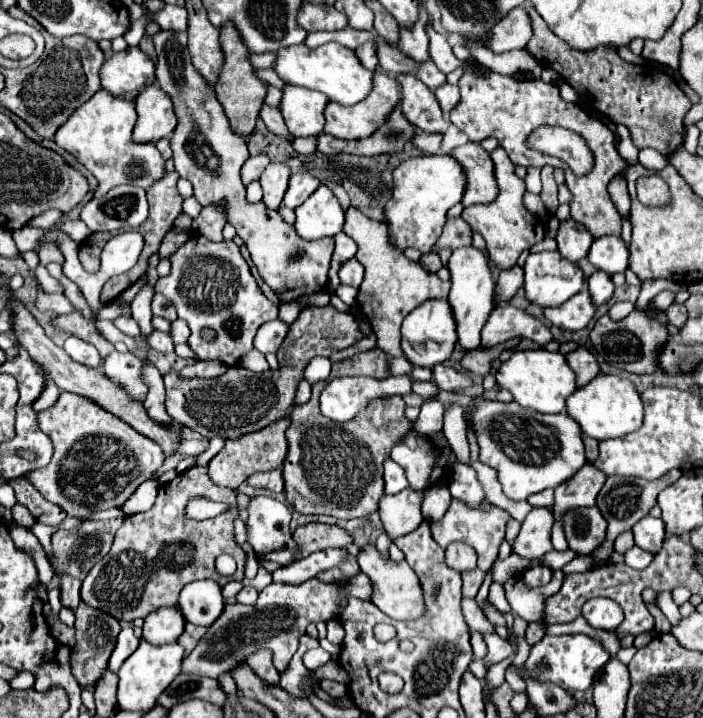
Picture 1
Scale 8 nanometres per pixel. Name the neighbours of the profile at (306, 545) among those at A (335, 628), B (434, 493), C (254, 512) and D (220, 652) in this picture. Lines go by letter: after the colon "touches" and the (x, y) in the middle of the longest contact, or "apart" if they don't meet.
A: apart
B: apart
C: touches (296, 545)
D: touches (319, 550)

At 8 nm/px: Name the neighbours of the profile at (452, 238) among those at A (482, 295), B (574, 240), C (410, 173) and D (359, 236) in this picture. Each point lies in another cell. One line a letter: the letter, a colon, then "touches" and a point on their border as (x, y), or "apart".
A: touches (461, 246)
B: apart
C: touches (440, 235)
D: apart

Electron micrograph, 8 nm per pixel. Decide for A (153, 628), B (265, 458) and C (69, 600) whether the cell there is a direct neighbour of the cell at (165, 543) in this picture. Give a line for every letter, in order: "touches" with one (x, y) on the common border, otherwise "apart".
A: touches (159, 609)
B: touches (216, 483)
C: touches (79, 591)

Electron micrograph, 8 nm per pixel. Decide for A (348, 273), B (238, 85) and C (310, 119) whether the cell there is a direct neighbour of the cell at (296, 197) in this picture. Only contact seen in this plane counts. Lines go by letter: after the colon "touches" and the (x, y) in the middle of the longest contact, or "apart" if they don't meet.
A: apart
B: apart
C: apart

